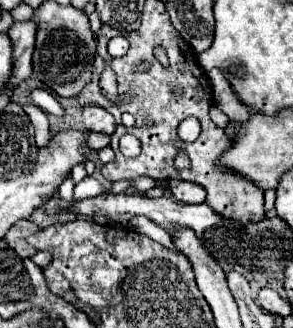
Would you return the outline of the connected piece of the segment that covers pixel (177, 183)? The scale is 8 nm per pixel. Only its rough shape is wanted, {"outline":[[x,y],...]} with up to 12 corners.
{"outline":[[170,179],[166,187],[182,203],[204,203],[206,191],[188,181]]}

